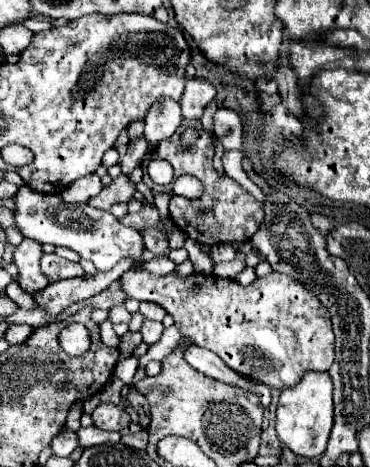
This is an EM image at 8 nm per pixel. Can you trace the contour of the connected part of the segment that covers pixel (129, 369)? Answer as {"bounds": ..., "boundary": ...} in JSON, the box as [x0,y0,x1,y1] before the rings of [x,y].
{"bounds":[114,358,138,384],"boundary":[[[126,358],[126,360],[122,360],[122,362],[116,366],[114,376],[116,376],[118,380],[122,380],[124,384],[130,384],[132,378],[134,378],[136,368],[138,368],[138,360],[136,360],[136,358]]]}

